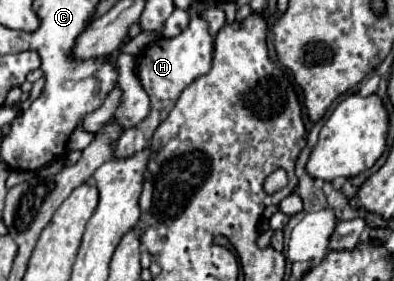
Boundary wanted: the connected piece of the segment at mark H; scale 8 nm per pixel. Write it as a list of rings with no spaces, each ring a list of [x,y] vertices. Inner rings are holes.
[[[191,17],[189,25],[177,37],[173,37],[173,39],[161,37],[157,41],[157,47],[153,47],[153,43],[147,45],[147,49],[139,55],[137,77],[151,99],[151,113],[137,127],[123,131],[123,135],[115,141],[115,157],[129,157],[149,145],[155,129],[161,125],[161,121],[167,119],[167,115],[175,107],[181,91],[193,79],[197,79],[199,75],[205,75],[211,69],[213,51],[215,51],[215,39],[209,33],[209,23],[205,17]]]

